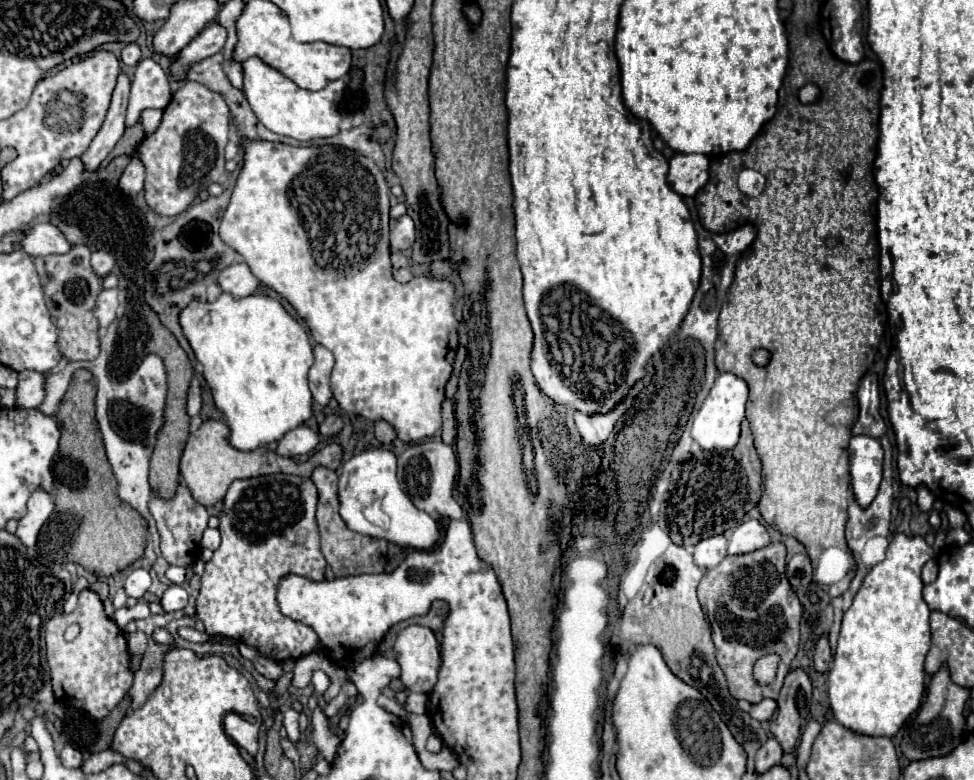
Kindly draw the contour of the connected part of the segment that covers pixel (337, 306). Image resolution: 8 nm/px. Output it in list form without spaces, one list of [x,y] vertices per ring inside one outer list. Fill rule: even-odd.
[[[244,140],[246,148],[246,162],[240,170],[238,182],[234,186],[232,200],[224,212],[222,226],[220,226],[220,238],[232,246],[244,262],[250,266],[252,274],[266,284],[268,288],[276,290],[284,300],[292,304],[296,314],[306,322],[310,328],[312,338],[316,344],[328,348],[334,358],[334,370],[332,370],[332,394],[338,402],[338,406],[350,414],[358,414],[364,418],[386,420],[394,426],[396,434],[404,442],[420,442],[424,438],[430,438],[436,434],[436,430],[442,426],[442,400],[444,400],[444,386],[452,374],[454,356],[458,348],[458,320],[454,318],[454,284],[450,282],[450,274],[456,274],[450,260],[436,260],[436,264],[430,264],[428,274],[414,278],[414,284],[398,284],[392,276],[392,264],[390,264],[390,252],[388,252],[388,188],[382,170],[376,166],[374,160],[362,156],[360,166],[360,154],[338,148],[338,146],[306,146],[306,148],[294,148],[288,144],[274,144],[274,142],[256,142],[256,140]]]

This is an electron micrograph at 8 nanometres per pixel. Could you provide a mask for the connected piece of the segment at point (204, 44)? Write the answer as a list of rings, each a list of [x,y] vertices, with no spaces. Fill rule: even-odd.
[[[212,22],[172,62],[172,66],[170,66],[170,78],[176,80],[176,82],[186,80],[188,68],[192,64],[202,62],[202,60],[214,56],[216,52],[220,52],[224,48],[224,42],[226,42],[226,30],[218,22]]]

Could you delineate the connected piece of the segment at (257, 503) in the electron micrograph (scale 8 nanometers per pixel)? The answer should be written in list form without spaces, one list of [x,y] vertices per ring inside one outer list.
[[[268,474],[248,480],[236,480],[230,484],[224,506],[218,514],[218,532],[222,536],[222,544],[206,562],[200,596],[196,600],[196,616],[202,620],[208,634],[220,634],[240,640],[274,662],[300,660],[318,646],[320,638],[316,636],[316,632],[306,624],[288,620],[288,616],[284,616],[280,612],[280,606],[276,604],[276,588],[280,584],[280,578],[288,574],[298,574],[312,582],[326,578],[326,560],[320,552],[320,536],[316,524],[316,504],[318,490],[310,478],[302,476]]]

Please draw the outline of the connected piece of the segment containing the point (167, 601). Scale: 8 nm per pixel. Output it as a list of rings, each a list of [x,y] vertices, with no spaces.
[[[172,584],[166,592],[164,592],[164,596],[162,596],[162,606],[164,606],[164,610],[166,612],[174,612],[174,610],[182,610],[184,608],[184,604],[186,604],[186,600],[182,602],[182,596],[186,596],[186,590],[182,588],[182,586],[176,586],[176,584]]]

